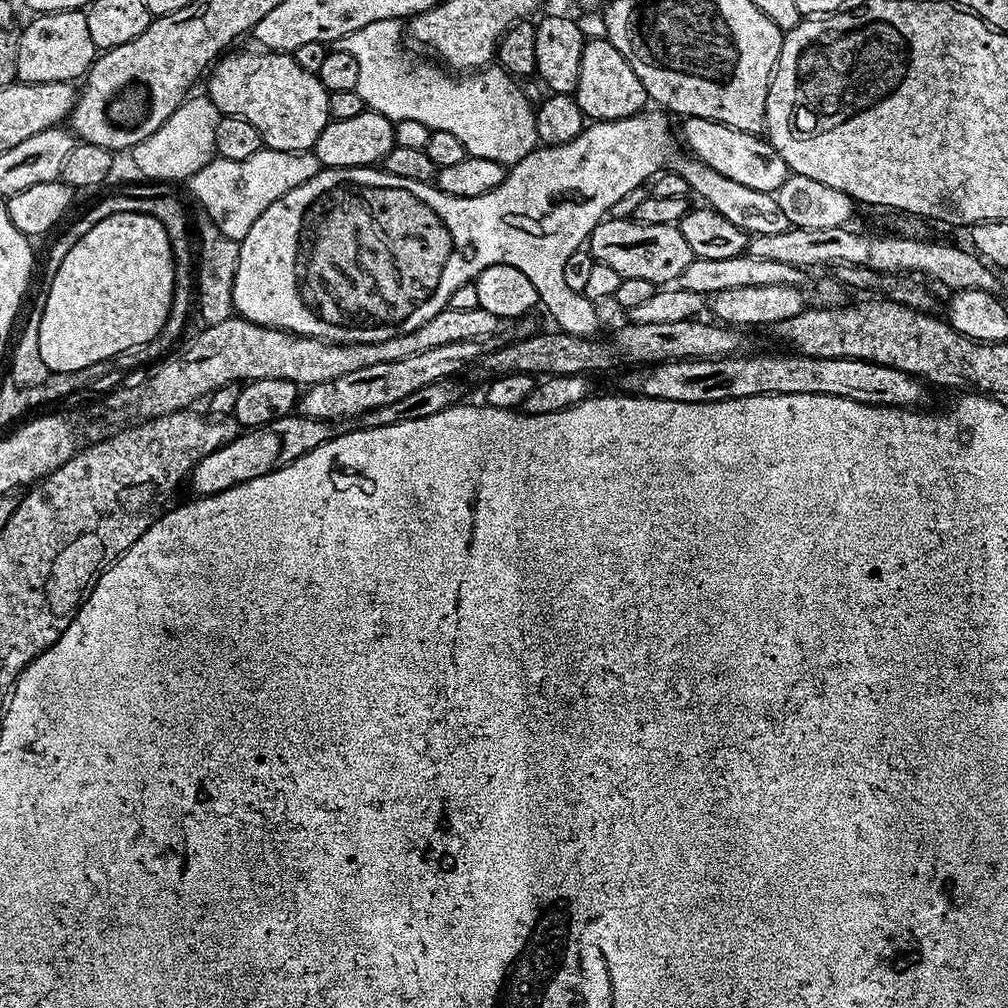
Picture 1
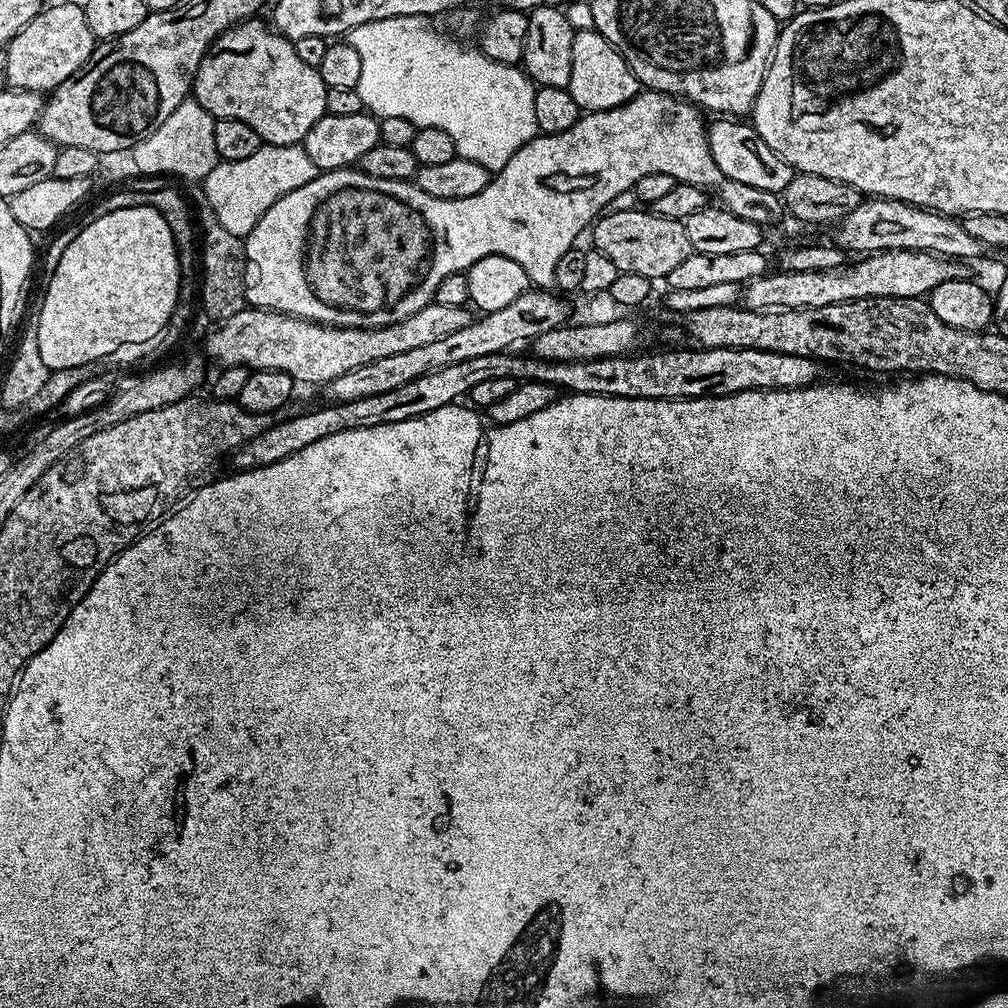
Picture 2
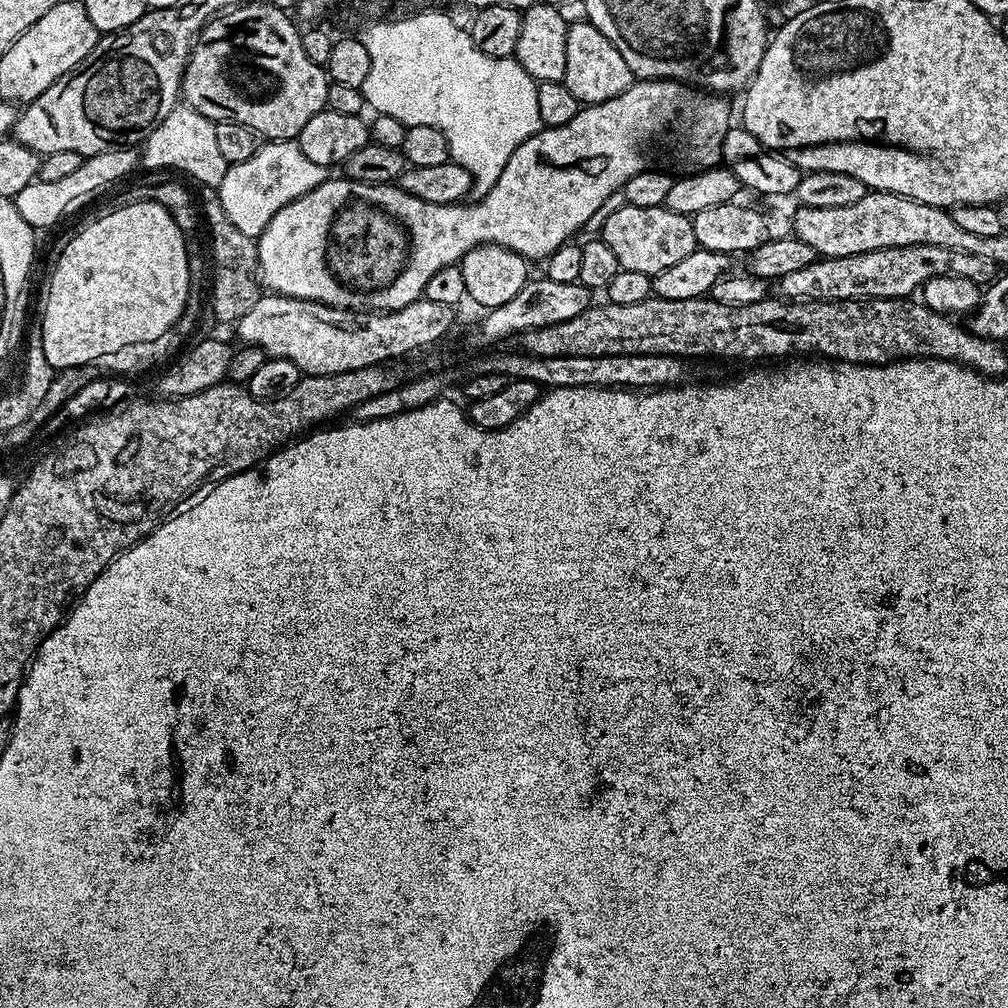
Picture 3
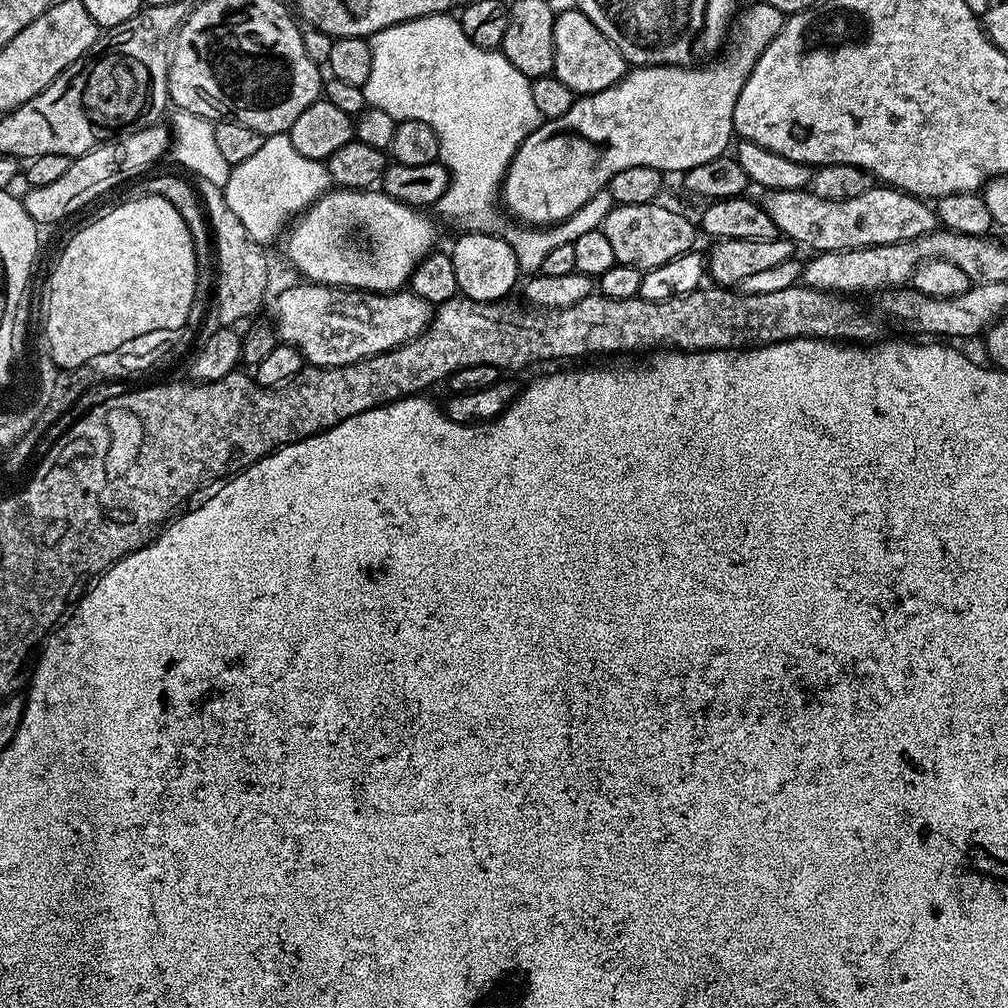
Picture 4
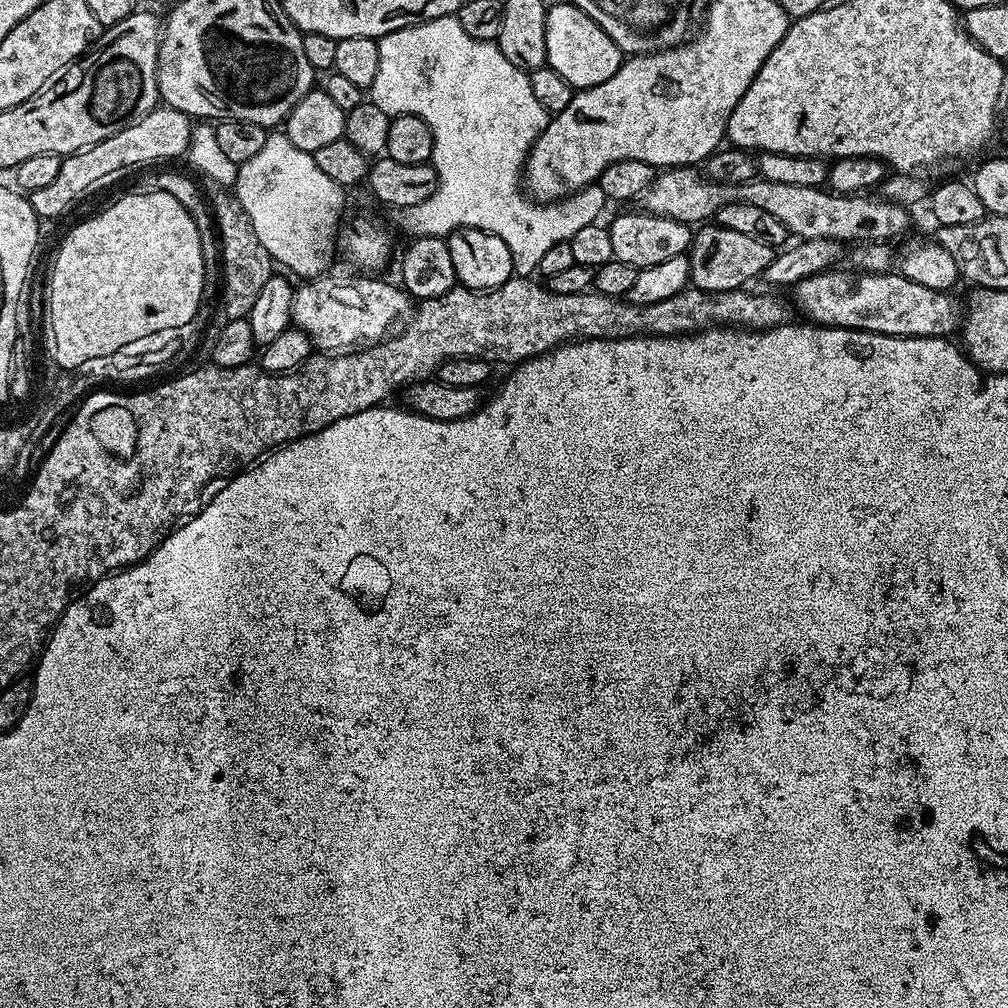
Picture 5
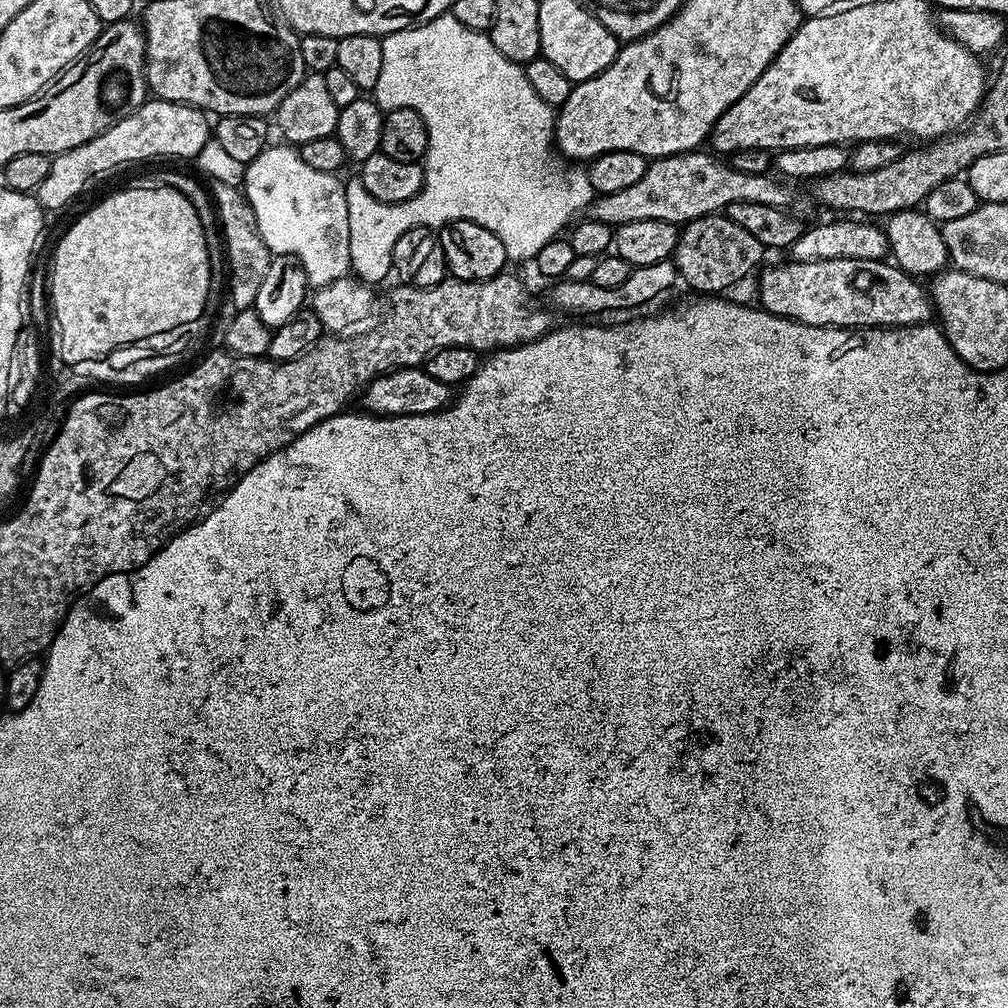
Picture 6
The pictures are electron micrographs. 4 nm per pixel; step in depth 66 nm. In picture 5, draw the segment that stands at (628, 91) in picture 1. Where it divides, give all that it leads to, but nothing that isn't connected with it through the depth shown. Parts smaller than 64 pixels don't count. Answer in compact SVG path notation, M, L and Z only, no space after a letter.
M574 2L551 5L546 14L547 67L553 68L574 90L598 86L617 72L622 63L620 47Z

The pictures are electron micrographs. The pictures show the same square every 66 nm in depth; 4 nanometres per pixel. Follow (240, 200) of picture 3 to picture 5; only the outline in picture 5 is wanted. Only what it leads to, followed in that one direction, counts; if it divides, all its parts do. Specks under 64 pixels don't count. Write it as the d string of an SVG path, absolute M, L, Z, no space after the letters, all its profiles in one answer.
M269 135L266 146L250 162L237 167L234 195L242 210L246 210L258 242L266 246L277 265L285 264L289 273L304 276L300 278L325 275L328 260L324 251L335 236L337 239L336 223L344 208L346 192L330 174L323 172L313 153L298 150L288 136Z

